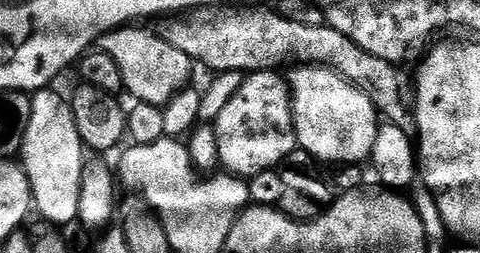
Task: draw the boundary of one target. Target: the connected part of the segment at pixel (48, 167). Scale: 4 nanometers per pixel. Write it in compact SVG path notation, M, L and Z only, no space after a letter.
M55 88L37 89L31 94L30 127L26 127L26 135L22 142L22 168L32 188L32 200L35 212L41 213L48 223L56 223L60 217L60 205L75 207L80 198L80 176L84 170L86 147L78 135L78 127L74 127L74 111L72 102L67 96L55 93Z

